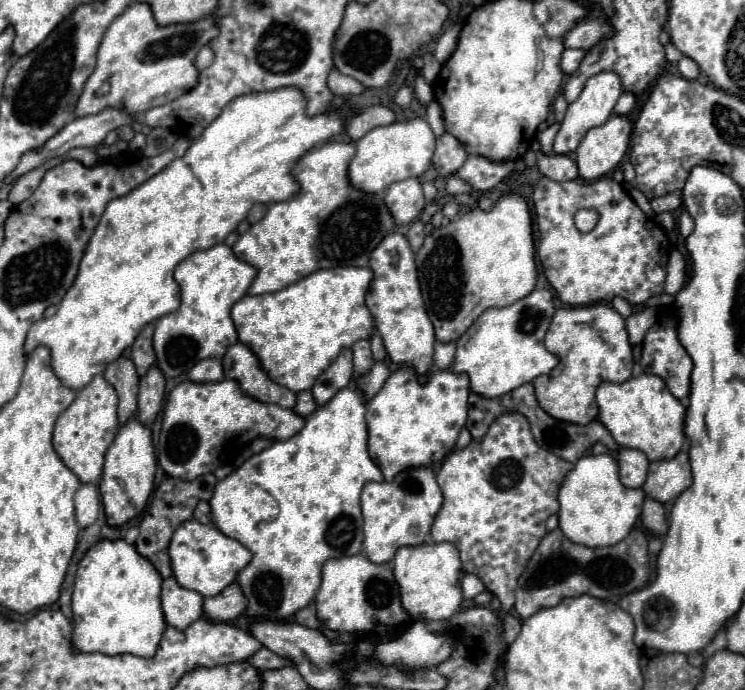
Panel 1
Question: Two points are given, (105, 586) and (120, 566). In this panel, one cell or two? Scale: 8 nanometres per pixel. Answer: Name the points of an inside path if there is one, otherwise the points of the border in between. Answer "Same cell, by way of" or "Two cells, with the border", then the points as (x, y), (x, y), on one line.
Same cell, by way of (112, 579)

